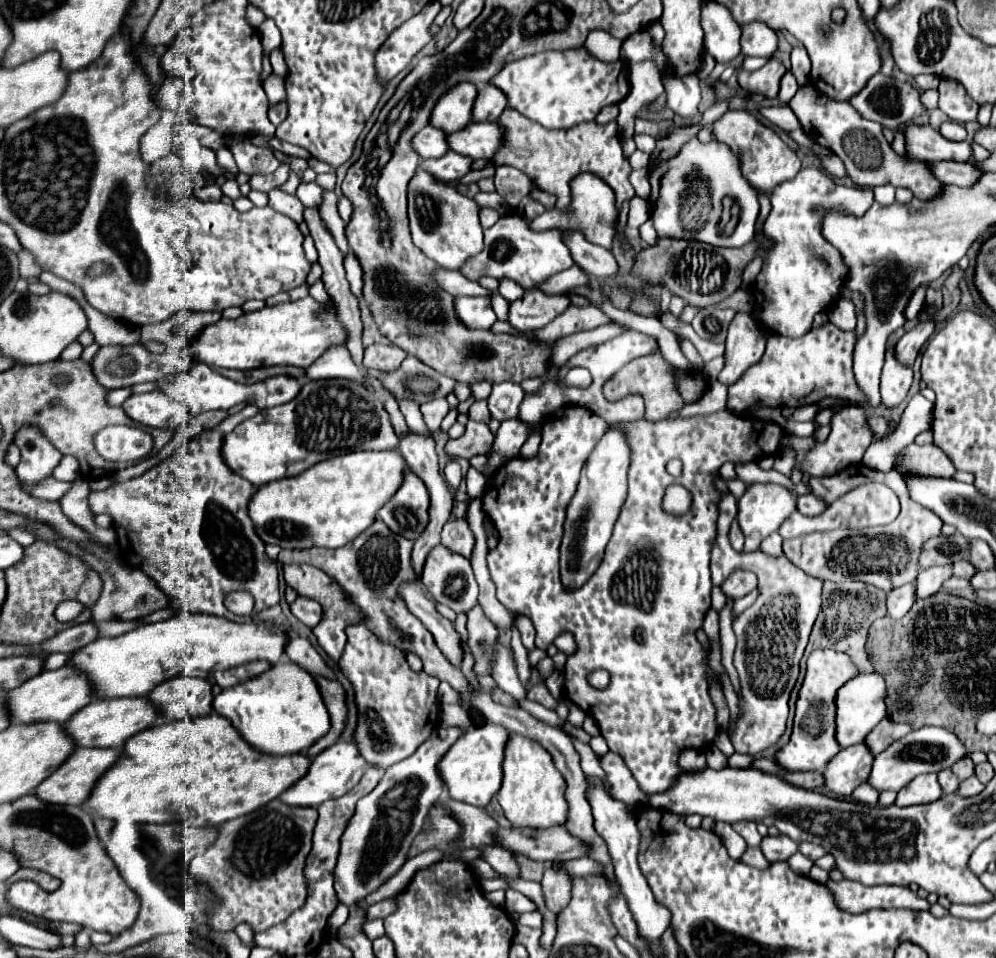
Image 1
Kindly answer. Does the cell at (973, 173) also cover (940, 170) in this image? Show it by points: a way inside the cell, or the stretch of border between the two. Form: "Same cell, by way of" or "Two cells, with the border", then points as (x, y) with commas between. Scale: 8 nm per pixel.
Same cell, by way of (957, 167)

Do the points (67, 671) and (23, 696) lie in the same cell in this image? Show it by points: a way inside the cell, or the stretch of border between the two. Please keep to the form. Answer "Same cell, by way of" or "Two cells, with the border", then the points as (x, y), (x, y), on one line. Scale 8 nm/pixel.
Same cell, by way of (27, 691)

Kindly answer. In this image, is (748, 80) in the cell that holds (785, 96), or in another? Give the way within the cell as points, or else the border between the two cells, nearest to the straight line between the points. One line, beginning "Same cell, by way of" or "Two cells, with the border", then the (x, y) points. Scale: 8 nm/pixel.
Two cells, with the border (777, 97), (780, 90), (781, 80), (783, 79), (785, 72), (788, 71)

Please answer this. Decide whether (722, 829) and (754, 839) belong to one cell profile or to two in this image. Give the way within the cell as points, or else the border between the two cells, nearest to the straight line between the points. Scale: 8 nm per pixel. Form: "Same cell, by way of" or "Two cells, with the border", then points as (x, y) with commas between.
Two cells, with the border (731, 823), (731, 826), (735, 829), (735, 832), (738, 832), (743, 837), (743, 840), (745, 840), (746, 846)

